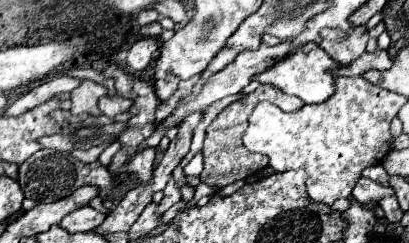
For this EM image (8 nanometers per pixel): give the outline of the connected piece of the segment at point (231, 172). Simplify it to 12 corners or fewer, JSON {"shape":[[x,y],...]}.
{"shape":[[271,85],[227,105],[207,127],[201,183],[225,187],[267,167],[241,143],[249,113],[305,103]]}

